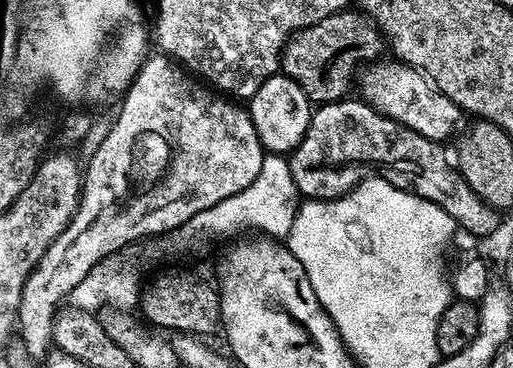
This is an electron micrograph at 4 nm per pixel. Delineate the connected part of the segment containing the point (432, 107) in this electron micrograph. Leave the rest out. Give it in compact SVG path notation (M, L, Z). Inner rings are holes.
M382 63L372 66L364 77L361 86L364 102L377 111L391 116L393 120L407 124L409 128L415 129L429 140L444 142L452 138L449 127L459 129L457 119L453 119L453 111L463 111L462 108L432 86L420 70L403 63L396 63L397 65ZM449 107L453 107L453 111L449 111Z

